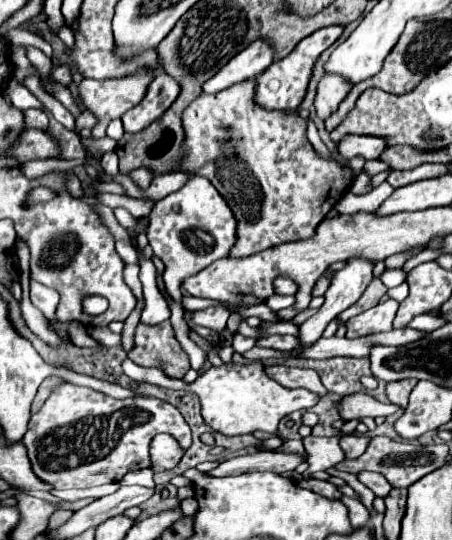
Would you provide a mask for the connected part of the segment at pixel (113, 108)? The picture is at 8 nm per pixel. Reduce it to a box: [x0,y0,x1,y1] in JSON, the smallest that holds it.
[78,69,152,137]

